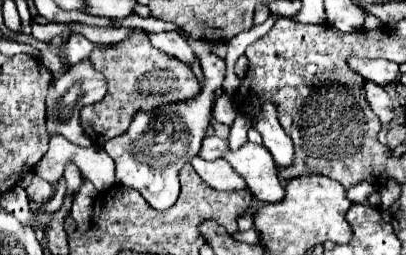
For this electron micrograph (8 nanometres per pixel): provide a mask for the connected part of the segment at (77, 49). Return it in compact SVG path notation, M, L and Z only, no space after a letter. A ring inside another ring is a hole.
M73 34L67 42L67 48L65 48L65 54L69 58L69 62L75 62L75 60L83 60L83 58L89 58L91 50L93 48L106 48L107 46L113 46L113 44L93 44L89 42L83 34Z

